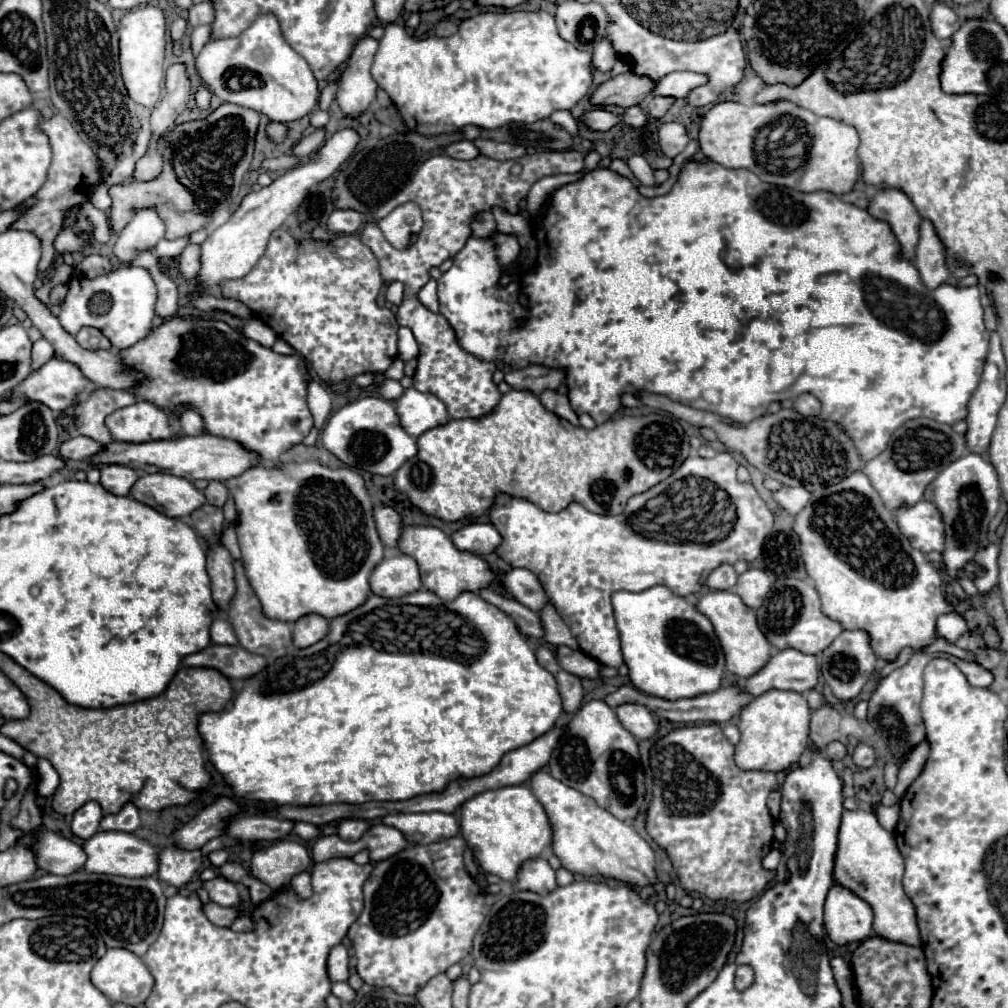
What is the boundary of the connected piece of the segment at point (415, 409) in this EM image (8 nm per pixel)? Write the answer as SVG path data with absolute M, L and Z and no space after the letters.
M415 388L405 390L397 400L397 414L401 418L401 426L415 438L425 434L429 428L449 422L445 404L437 396L421 394Z

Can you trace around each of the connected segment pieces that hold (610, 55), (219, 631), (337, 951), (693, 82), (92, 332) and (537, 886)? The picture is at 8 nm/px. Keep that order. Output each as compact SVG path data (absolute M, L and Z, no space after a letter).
M601 40L601 44L593 50L593 66L601 72L611 72L615 62L617 62L617 54L613 52L611 44L607 40Z
M215 620L211 624L211 642L213 644L237 644L237 636L227 620Z
M337 944L327 960L327 974L331 982L345 982L349 978L349 954L343 944Z
M671 72L655 84L651 96L673 96L675 100L679 100L679 98L685 98L693 88L705 82L707 78L695 72Z
M81 328L81 332L75 336L77 344L87 350L99 350L99 348L111 348L111 342L97 330L97 328Z
M545 858L529 860L529 862L525 862L525 864L521 866L521 870L519 870L517 888L519 888L519 890L537 892L537 894L551 892L553 888L557 888L555 870L549 866L549 862L547 862Z

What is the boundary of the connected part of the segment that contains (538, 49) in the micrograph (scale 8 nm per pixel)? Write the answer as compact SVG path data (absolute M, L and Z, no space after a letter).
M487 12L469 18L459 32L449 38L429 35L415 38L403 26L391 22L379 40L379 50L371 68L371 76L383 88L411 132L435 136L443 132L457 132L473 124L479 128L499 128L507 122L537 122L549 118L557 110L573 108L591 90L591 54L573 48L557 34L555 18L545 12Z

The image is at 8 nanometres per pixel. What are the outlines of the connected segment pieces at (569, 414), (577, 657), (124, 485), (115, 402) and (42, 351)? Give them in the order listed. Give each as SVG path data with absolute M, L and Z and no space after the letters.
M545 390L545 392L539 396L539 400L541 400L541 404L543 404L549 412L553 412L555 416L561 416L563 420L569 420L573 426L579 426L579 420L577 420L577 416L575 416L575 412L571 410L569 400L567 400L565 394L557 394L557 392L553 392L553 390Z
M557 646L557 662L567 672L579 676L579 678L597 678L601 664L593 660L591 656L585 656L583 652L575 652L567 646Z
M107 464L101 468L101 486L111 492L111 494L117 494L117 496L129 496L131 494L131 488L133 484L139 480L139 474L133 470L133 468L125 468L123 464Z
M97 388L93 396L85 396L85 400L79 400L79 404L73 408L73 414L77 416L75 428L79 434L89 436L101 444L111 444L113 438L105 426L105 418L129 404L135 404L133 392Z
M33 344L33 368L43 366L53 354L53 348L39 348L37 344Z

